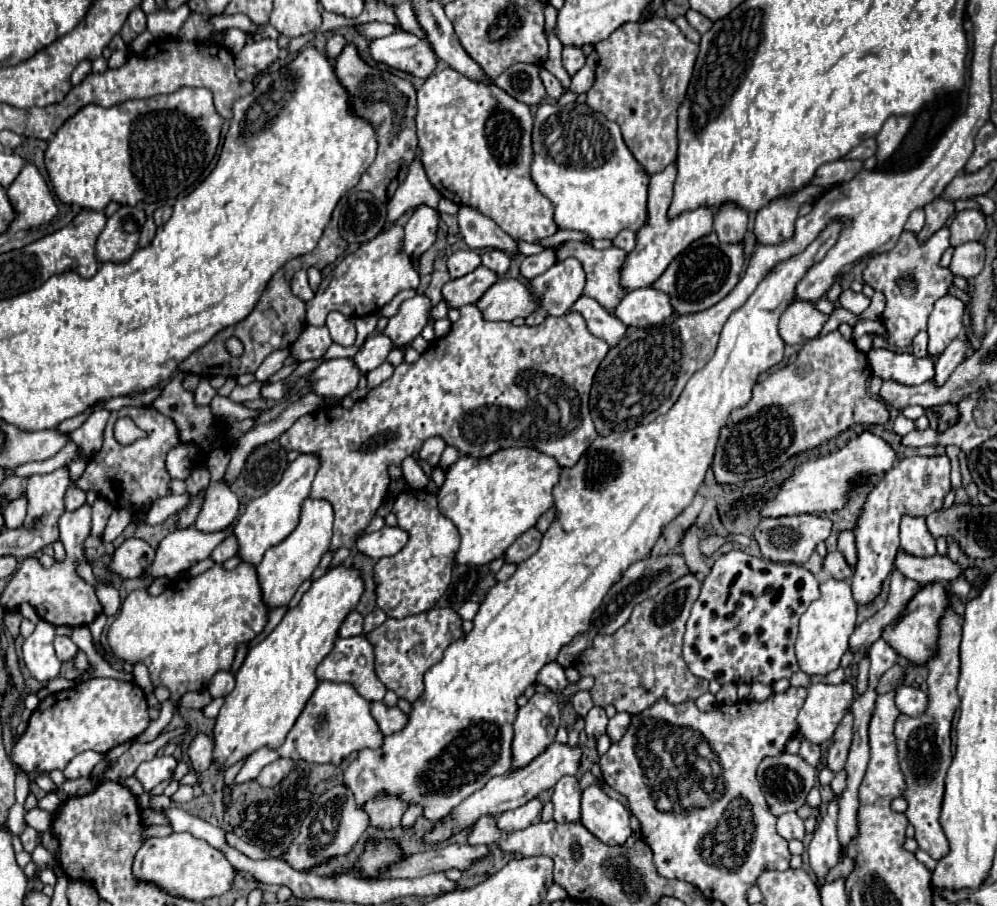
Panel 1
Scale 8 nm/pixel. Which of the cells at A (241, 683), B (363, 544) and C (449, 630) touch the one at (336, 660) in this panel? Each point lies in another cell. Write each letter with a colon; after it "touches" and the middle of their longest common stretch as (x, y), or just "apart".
A: touches (323, 659)
B: apart
C: touches (374, 662)

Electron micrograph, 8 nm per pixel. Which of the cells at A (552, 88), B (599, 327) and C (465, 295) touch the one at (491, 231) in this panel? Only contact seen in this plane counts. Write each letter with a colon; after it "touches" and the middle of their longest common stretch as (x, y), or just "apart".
A: apart
B: apart
C: apart

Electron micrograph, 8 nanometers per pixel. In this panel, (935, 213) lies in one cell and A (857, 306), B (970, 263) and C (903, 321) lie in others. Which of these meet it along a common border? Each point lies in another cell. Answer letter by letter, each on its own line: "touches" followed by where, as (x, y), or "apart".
A: apart
B: apart
C: touches (929, 237)

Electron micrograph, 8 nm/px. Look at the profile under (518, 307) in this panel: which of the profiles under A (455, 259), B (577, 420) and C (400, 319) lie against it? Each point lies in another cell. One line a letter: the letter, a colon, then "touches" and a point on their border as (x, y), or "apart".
A: apart
B: touches (487, 319)
C: apart

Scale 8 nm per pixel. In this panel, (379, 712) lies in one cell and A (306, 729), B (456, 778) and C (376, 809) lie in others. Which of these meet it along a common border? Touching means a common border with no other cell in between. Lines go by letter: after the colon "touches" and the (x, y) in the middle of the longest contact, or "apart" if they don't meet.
A: touches (375, 721)
B: touches (400, 730)
C: apart

